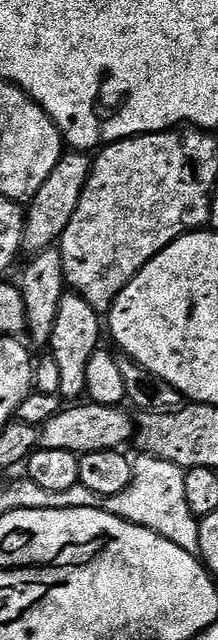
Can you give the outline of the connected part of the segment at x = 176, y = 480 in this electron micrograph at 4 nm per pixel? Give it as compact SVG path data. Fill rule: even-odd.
M140 454L137 457L132 466L130 486L126 486L122 494L107 497L102 504L104 511L146 530L154 530L154 534L174 542L174 546L182 546L182 550L198 553L200 521L190 510L190 506L186 506L185 469L157 456Z

